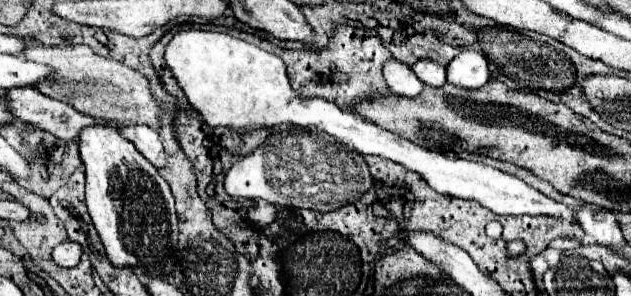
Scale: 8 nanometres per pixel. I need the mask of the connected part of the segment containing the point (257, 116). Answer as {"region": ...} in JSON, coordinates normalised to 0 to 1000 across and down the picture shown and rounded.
{"region":[[[319,98],[284,105],[261,166],[261,206],[274,240],[284,294],[293,307],[303,361],[312,368],[322,409],[334,429],[360,422],[372,443],[398,443],[445,416],[464,416],[477,429],[496,422],[569,517],[604,524],[639,557],[648,578],[664,584],[693,652],[756,679],[788,726],[873,726],[911,747],[902,699],[864,666],[861,652],[832,625],[826,605],[807,584],[756,544],[683,510],[639,463],[626,463],[626,449],[601,436],[601,422],[582,416],[578,402],[556,382],[547,382],[531,348],[521,348],[515,334],[477,341],[474,321],[461,301],[452,220],[439,186],[423,179],[369,118]]]}

